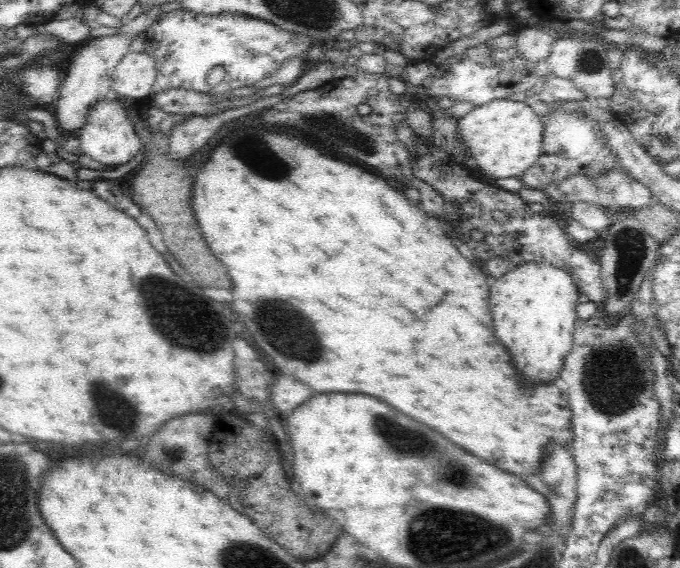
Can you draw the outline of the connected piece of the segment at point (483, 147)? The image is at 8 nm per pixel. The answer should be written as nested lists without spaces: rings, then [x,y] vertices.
[[[507,99],[488,102],[472,108],[457,120],[457,124],[455,137],[461,142],[466,156],[476,162],[482,176],[496,179],[518,177],[538,160],[543,121],[522,102]]]

